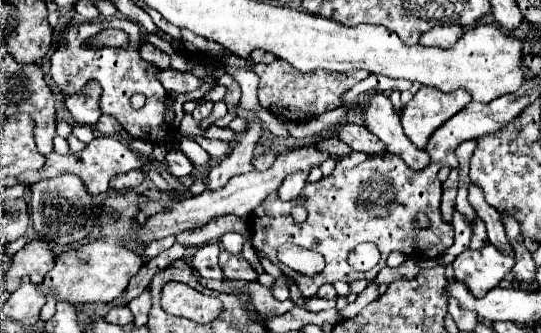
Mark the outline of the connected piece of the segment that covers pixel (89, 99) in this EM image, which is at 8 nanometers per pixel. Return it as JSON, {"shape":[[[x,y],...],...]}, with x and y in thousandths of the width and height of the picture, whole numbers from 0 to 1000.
{"shape":[[[155,279],[152,291],[126,291],[122,321],[144,375],[174,381],[189,345],[185,315],[181,315],[181,279]]]}

